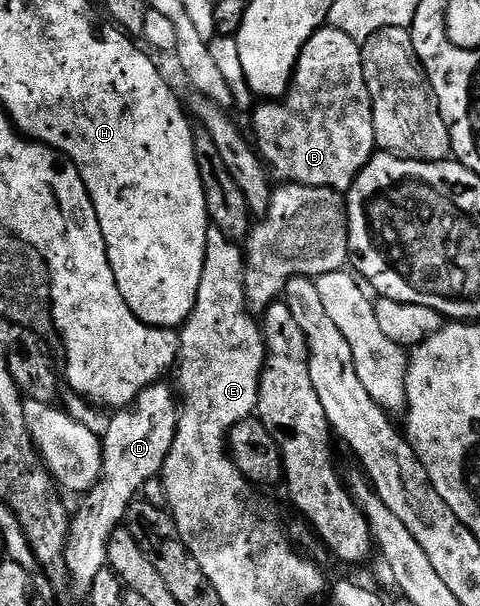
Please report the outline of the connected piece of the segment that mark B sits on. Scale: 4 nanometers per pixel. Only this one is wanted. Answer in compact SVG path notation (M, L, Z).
M324 25L305 44L285 97L256 105L254 116L258 153L276 179L296 186L350 190L359 170L377 150L360 43Z

